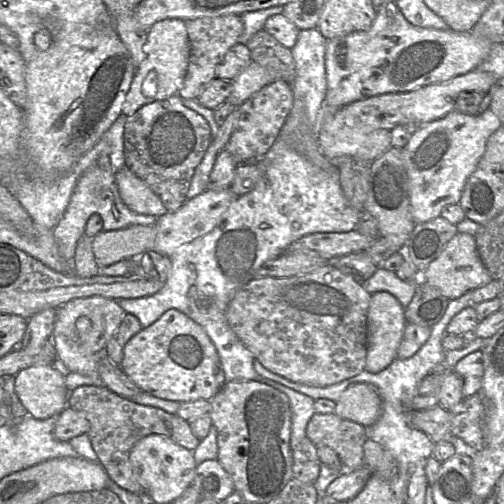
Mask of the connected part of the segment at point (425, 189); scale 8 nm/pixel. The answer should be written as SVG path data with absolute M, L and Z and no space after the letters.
M490 108L479 115L450 112L411 133L405 149L410 212L416 224L440 216L444 207L458 204L469 176L483 156L488 138L502 125Z

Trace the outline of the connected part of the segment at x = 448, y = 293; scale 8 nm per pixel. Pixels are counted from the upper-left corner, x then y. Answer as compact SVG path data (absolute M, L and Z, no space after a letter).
M457 233L427 269L420 272L419 277L439 289L449 300L457 299L466 292L473 291L493 280L479 257L475 236L468 233Z

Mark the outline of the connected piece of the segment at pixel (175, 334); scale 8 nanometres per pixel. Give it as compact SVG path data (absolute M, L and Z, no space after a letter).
M169 309L125 345L121 369L141 391L179 403L210 400L226 383L217 350L204 329L184 313Z

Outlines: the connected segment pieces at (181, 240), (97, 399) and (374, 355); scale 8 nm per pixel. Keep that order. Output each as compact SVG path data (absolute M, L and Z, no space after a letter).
M230 188L220 191L206 189L201 194L187 199L177 211L157 217L154 225L156 237L153 251L169 258L179 246L209 233L237 197Z
M84 385L70 389L67 406L83 413L90 423L87 435L110 479L120 487L139 496L146 496L136 479L129 460L134 445L142 438L157 434L172 440L177 445L193 451L198 440L192 433L187 421L176 414L169 414L162 409L140 405L111 391L106 386Z
M386 291L371 294L365 371L379 373L397 358L406 323L404 308L396 297Z

